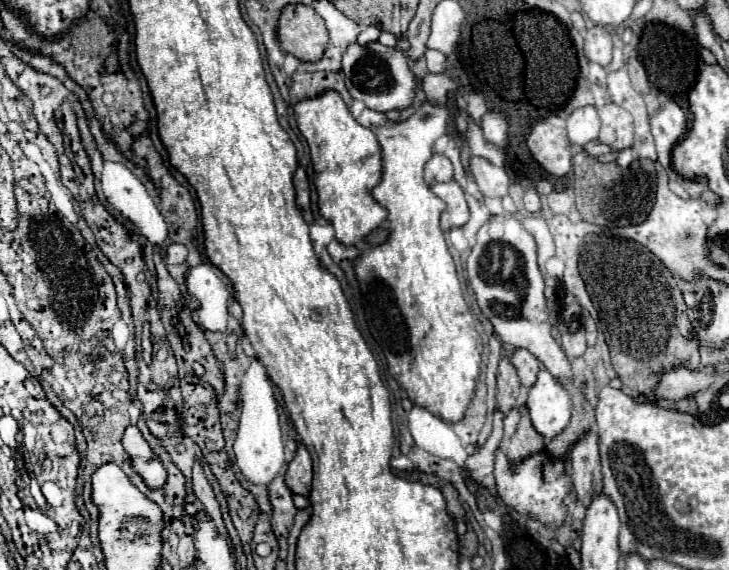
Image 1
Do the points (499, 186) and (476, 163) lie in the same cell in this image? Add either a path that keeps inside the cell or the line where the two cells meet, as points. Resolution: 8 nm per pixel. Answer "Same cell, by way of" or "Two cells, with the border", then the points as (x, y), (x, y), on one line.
Same cell, by way of (489, 172)

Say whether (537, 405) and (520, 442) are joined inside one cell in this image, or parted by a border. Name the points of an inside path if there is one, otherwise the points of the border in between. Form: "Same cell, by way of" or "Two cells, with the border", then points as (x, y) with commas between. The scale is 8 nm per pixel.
Two cells, with the border (524, 405), (528, 410), (531, 422), (533, 423), (535, 430), (545, 439), (546, 443)

